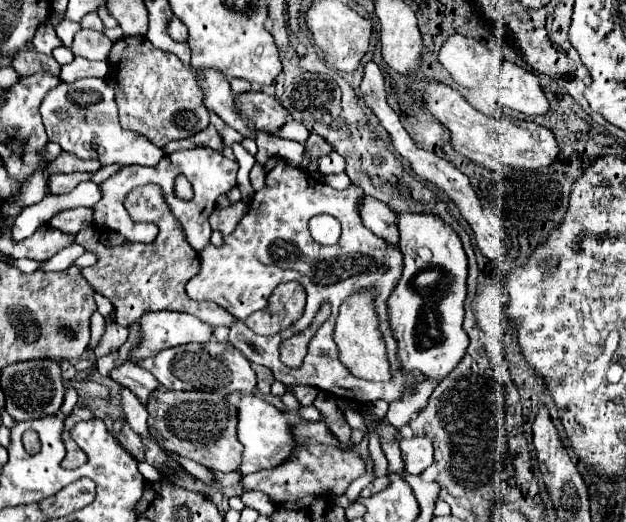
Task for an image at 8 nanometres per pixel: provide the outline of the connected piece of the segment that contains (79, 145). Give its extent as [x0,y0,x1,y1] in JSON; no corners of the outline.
[41,79,165,167]

